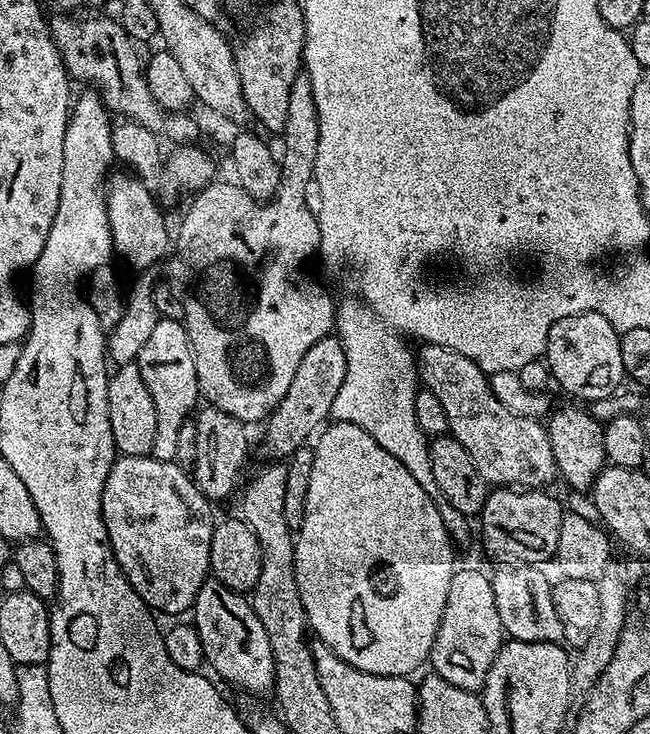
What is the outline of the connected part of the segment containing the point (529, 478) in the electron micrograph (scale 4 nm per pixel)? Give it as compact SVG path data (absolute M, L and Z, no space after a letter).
M421 343L418 348L418 376L423 387L442 401L448 419L448 432L462 446L466 446L470 458L474 458L474 466L478 466L478 474L490 486L515 488L517 490L544 490L548 483L557 479L554 450L550 450L548 429L539 420L522 418L522 414L513 414L506 410L498 398L494 398L494 390L490 390L488 376L479 364L470 362L466 354L458 354L458 350L450 350L450 346Z

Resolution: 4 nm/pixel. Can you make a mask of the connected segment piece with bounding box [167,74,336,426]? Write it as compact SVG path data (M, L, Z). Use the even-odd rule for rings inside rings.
M302 74L294 82L290 92L290 114L282 133L284 139L284 156L279 157L280 161L280 189L276 195L267 202L255 200L246 190L242 190L240 185L235 182L229 184L219 184L213 182L200 189L191 197L192 205L184 212L184 217L180 220L180 229L174 232L174 247L170 252L170 259L167 261L168 284L173 296L178 298L180 311L182 313L182 323L188 332L190 346L196 355L196 369L198 370L198 386L200 387L201 397L211 407L222 410L234 418L243 420L245 425L252 426L255 420L260 422L267 421L272 415L272 411L282 402L286 390L290 390L290 382L294 382L294 370L298 370L298 362L302 362L302 354L314 346L323 336L329 335L333 331L336 318L336 308L334 300L327 296L310 277L304 273L304 267L308 264L311 256L317 255L320 247L320 227L316 221L316 212L308 205L308 192L310 196L310 185L313 183L316 174L316 159L318 158L318 138L320 137L320 123L318 122L318 110L314 102L314 90L311 80L306 74Z

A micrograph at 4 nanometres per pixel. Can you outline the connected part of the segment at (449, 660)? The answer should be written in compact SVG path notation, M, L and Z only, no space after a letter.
M461 567L450 578L450 594L446 594L446 606L432 647L431 671L446 678L450 686L479 693L504 643L506 633L502 618L498 618L498 606L494 606L494 590L489 573Z

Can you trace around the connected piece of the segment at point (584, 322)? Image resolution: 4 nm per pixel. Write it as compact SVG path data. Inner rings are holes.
M583 312L570 318L562 318L550 326L546 363L552 372L552 379L564 392L580 402L601 400L613 395L620 383L625 383L622 366L620 333L602 314Z

